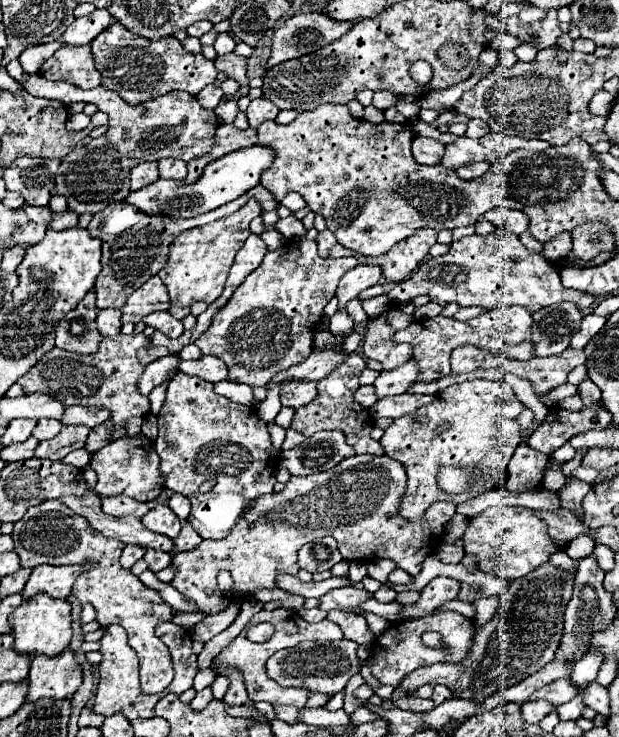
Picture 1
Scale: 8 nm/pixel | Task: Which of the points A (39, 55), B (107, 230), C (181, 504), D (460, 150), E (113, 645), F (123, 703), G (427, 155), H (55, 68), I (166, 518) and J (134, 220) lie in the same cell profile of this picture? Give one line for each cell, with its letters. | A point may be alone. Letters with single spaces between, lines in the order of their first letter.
A
B J
C
D
E F
G
H
I

